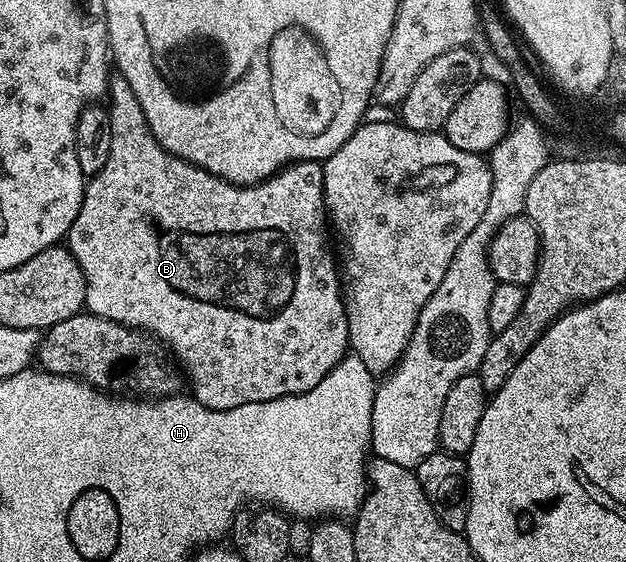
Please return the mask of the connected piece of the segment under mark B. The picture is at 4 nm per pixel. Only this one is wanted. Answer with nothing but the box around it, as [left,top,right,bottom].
[68,76,350,410]

